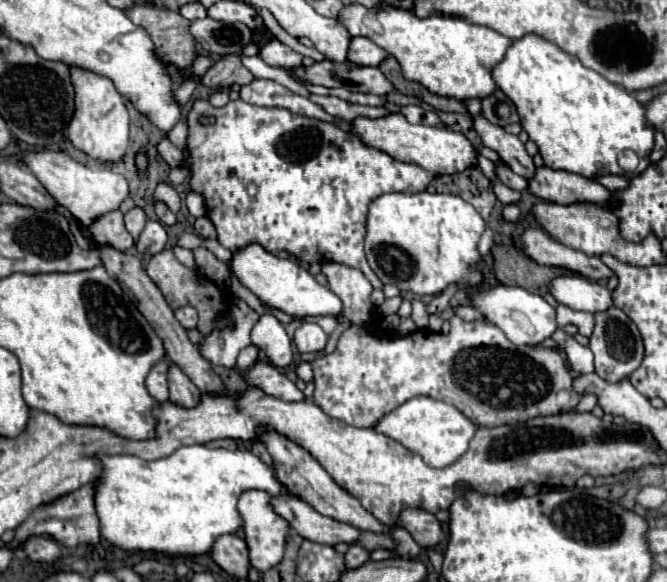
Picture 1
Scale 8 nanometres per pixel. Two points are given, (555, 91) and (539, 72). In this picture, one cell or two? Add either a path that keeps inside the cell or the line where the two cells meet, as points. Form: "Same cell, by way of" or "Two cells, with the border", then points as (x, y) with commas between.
Same cell, by way of (555, 85)

